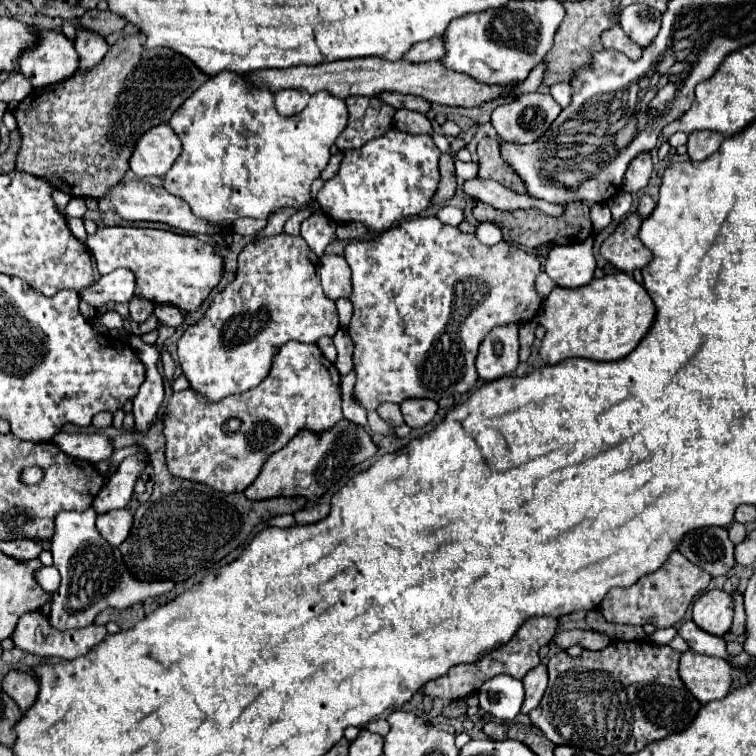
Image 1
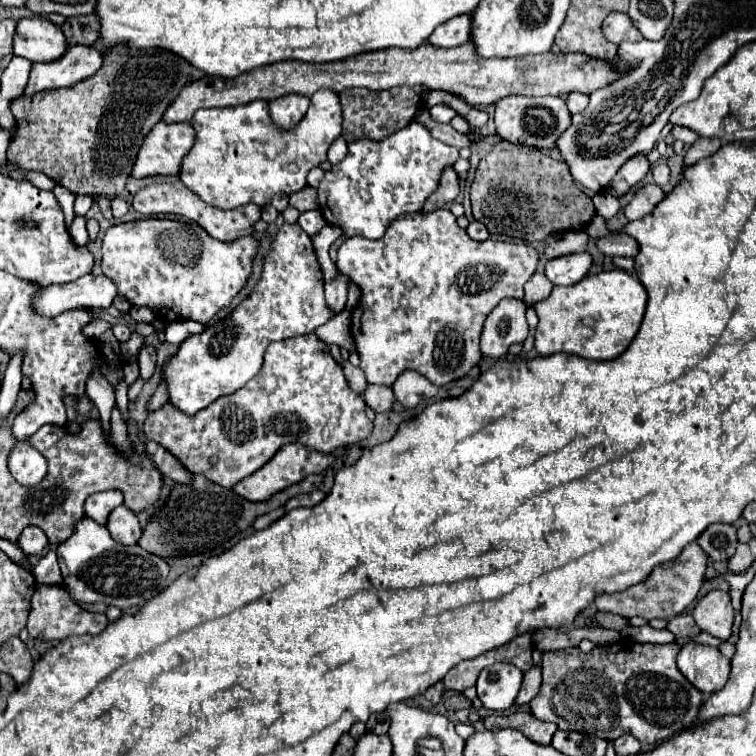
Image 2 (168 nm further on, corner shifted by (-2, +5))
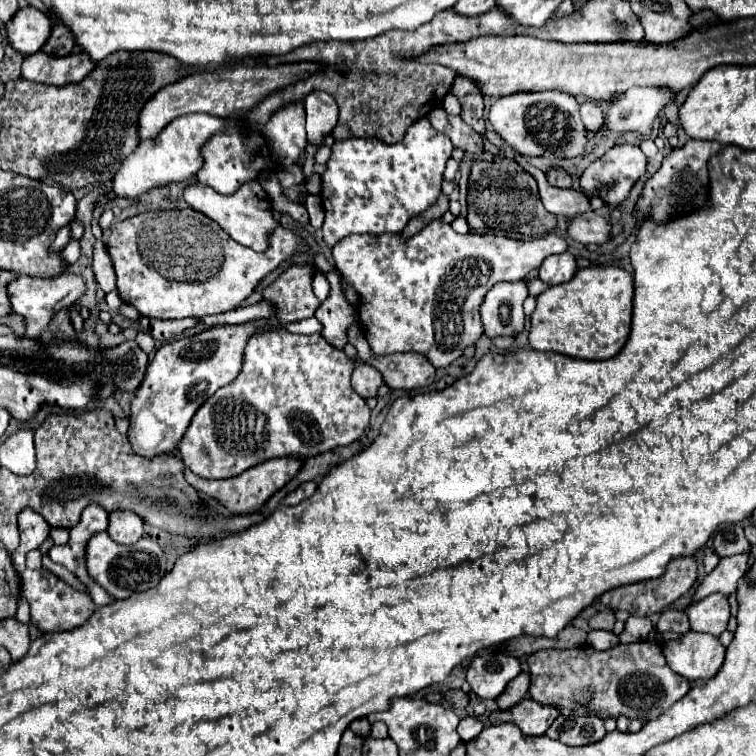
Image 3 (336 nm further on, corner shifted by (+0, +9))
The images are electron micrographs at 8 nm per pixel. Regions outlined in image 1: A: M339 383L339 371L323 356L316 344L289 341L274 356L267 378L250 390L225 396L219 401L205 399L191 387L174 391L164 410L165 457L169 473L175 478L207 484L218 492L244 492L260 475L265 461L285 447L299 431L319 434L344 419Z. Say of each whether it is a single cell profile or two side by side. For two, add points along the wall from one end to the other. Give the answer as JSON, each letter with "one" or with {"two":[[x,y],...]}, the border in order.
{"A":"one"}

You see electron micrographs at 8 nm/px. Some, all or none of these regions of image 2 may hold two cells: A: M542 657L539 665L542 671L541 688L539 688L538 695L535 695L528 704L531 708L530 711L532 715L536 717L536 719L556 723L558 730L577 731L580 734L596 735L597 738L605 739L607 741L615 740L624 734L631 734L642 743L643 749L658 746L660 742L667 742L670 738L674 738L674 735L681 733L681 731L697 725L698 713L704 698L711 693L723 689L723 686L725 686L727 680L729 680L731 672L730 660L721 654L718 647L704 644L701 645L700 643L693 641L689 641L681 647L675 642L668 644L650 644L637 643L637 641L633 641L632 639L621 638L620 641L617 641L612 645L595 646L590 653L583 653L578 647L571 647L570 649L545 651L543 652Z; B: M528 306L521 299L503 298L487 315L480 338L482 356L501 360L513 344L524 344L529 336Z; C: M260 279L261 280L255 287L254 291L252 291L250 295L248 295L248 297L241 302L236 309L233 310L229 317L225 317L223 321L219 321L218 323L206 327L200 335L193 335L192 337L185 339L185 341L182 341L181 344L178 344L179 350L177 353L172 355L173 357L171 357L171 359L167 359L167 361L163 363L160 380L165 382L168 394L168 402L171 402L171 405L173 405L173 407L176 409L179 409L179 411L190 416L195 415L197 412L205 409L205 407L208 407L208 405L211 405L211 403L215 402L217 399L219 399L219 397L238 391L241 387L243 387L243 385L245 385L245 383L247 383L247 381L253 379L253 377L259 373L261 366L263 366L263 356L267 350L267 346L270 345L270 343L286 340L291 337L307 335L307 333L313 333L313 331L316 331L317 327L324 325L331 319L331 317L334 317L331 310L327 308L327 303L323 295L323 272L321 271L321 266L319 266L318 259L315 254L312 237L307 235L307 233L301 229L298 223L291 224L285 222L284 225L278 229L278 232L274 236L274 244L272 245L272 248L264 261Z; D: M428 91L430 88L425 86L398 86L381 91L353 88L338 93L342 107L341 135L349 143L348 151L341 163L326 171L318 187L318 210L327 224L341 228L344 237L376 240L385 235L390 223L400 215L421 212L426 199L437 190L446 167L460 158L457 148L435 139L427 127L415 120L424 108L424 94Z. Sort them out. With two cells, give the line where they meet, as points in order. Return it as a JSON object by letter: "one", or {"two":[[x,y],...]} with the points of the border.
{"A":{"two":[[681,647],[675,658],[676,666],[705,696]]},"B":"one","C":"one","D":{"two":[[414,121],[380,140],[361,138],[349,143]]}}

